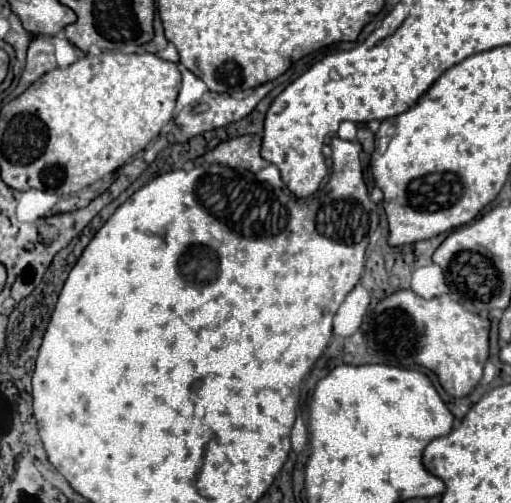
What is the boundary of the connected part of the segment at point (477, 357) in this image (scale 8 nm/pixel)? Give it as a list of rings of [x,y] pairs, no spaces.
[[[435,263],[427,265],[427,267],[419,267],[413,273],[411,289],[397,291],[397,293],[393,293],[393,295],[389,295],[389,297],[385,297],[383,301],[377,303],[377,307],[373,311],[373,341],[377,345],[377,351],[391,365],[401,365],[401,367],[419,365],[419,367],[431,369],[439,377],[447,395],[451,395],[451,397],[469,395],[475,389],[475,385],[481,381],[483,367],[489,359],[489,319],[481,319],[479,315],[461,307],[459,301],[453,301],[451,289],[445,285],[443,271]]]

